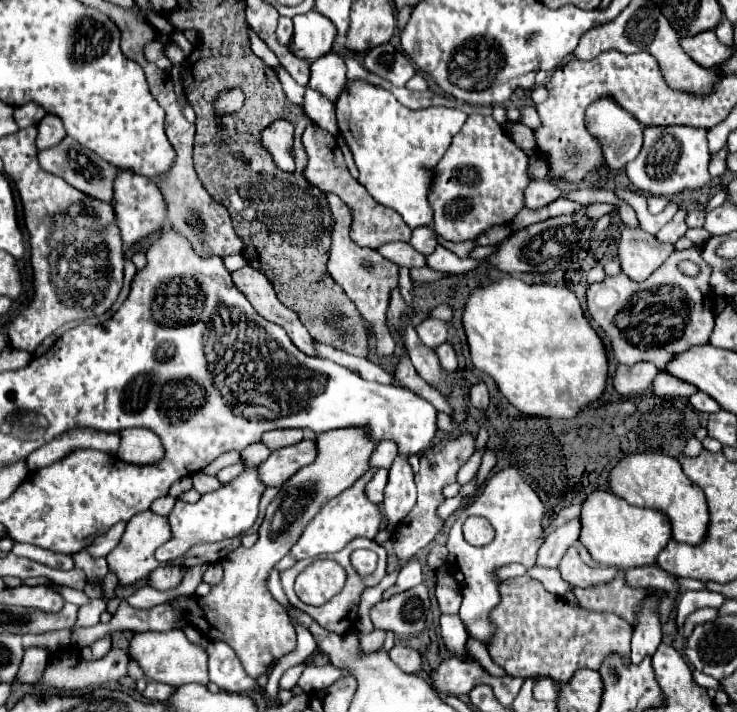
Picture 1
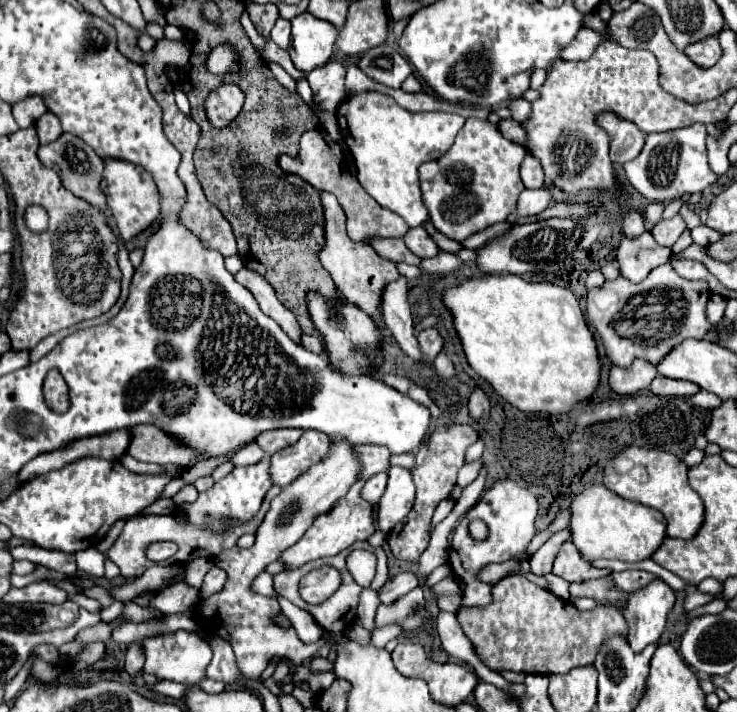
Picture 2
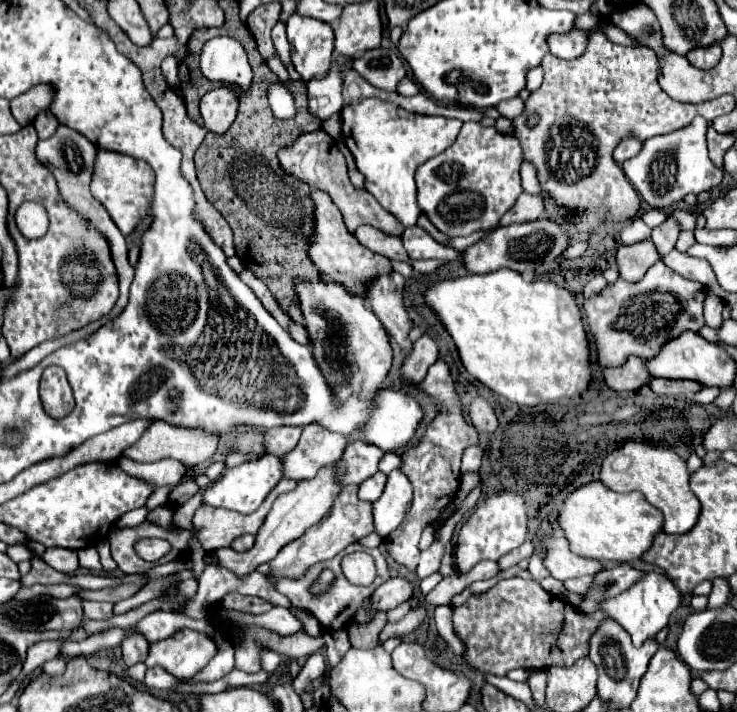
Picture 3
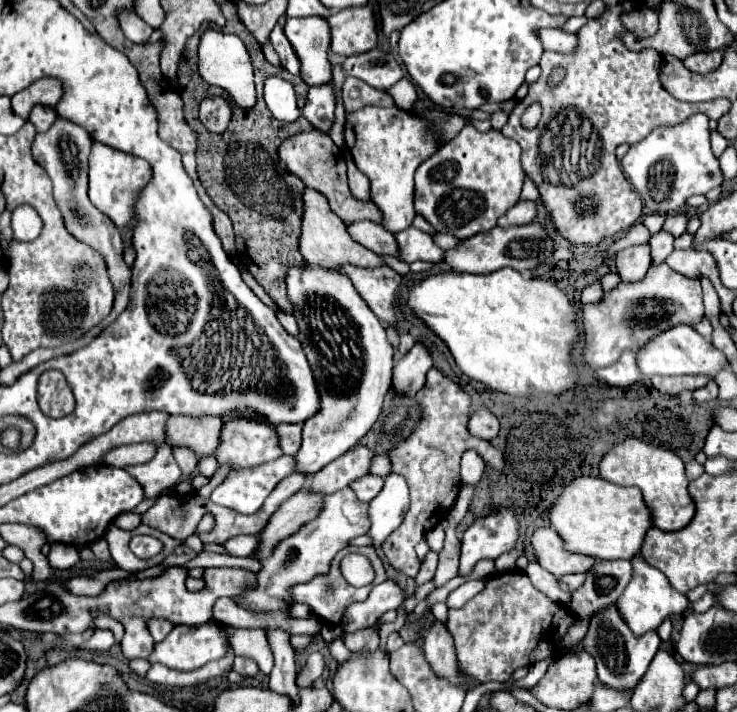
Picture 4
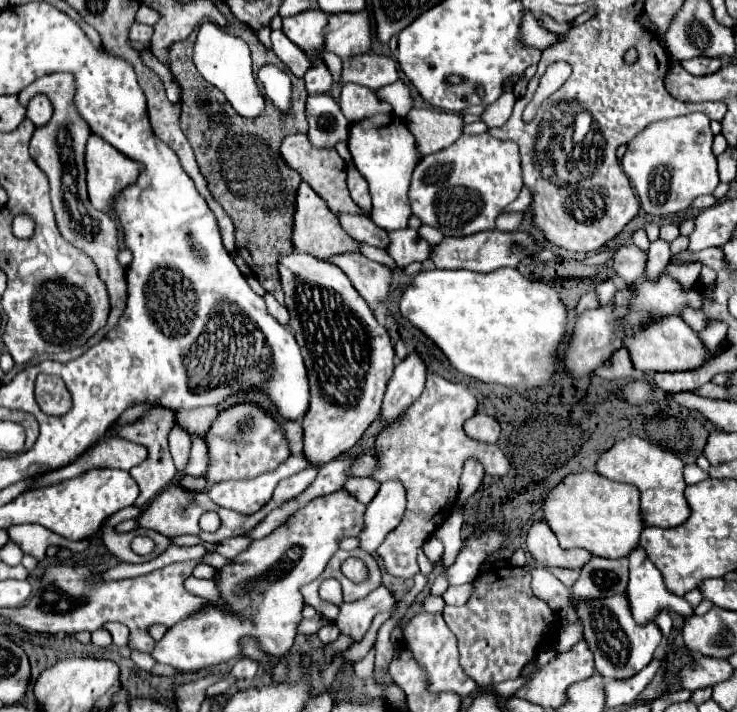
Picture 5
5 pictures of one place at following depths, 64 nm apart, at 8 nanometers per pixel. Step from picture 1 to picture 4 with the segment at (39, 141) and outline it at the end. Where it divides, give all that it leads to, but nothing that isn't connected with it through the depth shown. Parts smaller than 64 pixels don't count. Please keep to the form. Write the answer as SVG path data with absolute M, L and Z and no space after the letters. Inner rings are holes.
M34 106L32 114L30 114L30 122L36 126L36 132L46 132L56 120L56 114L52 108L46 106Z

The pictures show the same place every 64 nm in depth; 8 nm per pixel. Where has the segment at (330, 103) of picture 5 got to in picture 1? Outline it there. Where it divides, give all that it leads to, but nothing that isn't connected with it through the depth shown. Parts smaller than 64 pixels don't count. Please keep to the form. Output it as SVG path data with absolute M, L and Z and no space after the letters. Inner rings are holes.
M330 52L322 58L318 58L312 64L310 74L310 88L326 94L332 102L336 102L342 84L346 84L346 64L344 58L336 52Z

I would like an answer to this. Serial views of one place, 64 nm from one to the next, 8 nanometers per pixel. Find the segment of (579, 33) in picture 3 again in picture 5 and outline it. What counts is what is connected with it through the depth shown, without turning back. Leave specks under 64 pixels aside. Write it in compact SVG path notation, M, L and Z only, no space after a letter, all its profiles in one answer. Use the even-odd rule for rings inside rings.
M526 14L524 22L522 22L522 38L526 38L526 42L530 42L530 46L538 46L540 50L546 50L564 40L564 36L548 32L540 22L536 22L536 18L532 14Z

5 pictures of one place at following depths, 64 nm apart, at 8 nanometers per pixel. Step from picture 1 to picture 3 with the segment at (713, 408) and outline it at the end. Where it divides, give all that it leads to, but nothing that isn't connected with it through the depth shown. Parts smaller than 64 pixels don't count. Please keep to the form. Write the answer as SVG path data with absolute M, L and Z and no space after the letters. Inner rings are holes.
M702 388L700 392L694 394L694 402L702 404L702 406L712 404L716 398L718 398L718 390L714 390L714 388Z

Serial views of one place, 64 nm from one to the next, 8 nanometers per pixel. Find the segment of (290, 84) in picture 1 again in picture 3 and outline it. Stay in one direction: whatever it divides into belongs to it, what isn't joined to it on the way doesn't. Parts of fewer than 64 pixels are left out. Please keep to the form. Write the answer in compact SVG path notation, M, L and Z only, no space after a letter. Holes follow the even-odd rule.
M274 56L274 58L266 60L266 64L268 64L268 66L270 66L270 70L272 70L272 72L278 76L278 80L280 80L280 82L284 82L284 84L286 84L286 82L290 80L288 70L286 70L286 66L282 64L282 60L280 60L278 56Z

